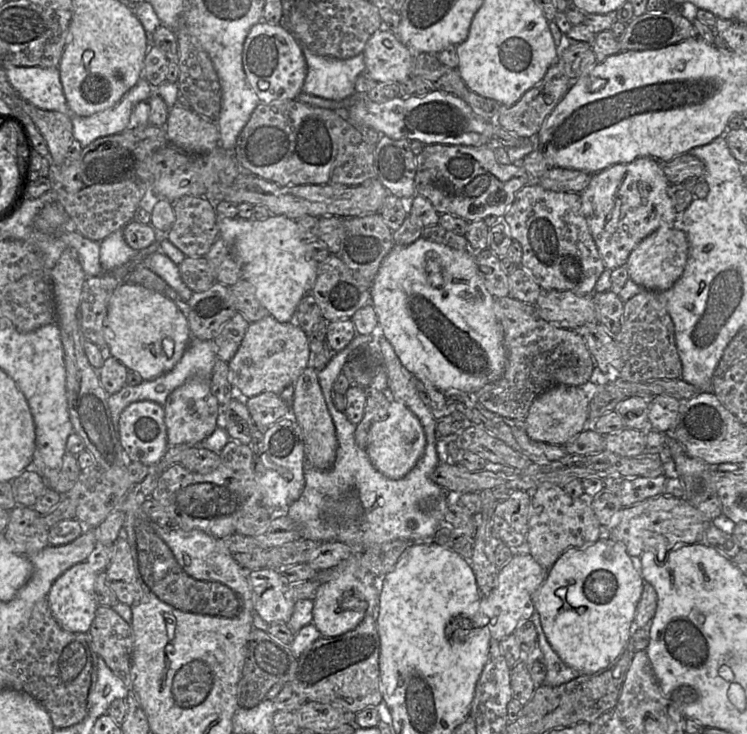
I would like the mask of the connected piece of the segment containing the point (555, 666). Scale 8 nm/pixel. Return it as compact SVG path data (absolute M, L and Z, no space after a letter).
M534 611L530 620L536 628L537 644L544 655L547 669L544 684L542 685L559 686L580 676L581 673L579 671L566 665L552 649L542 629L539 614L536 611Z

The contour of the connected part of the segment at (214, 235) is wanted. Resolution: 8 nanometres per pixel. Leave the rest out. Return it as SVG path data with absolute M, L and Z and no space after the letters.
M193 196L173 202L175 220L167 239L186 257L205 257L219 237L214 205L205 197Z

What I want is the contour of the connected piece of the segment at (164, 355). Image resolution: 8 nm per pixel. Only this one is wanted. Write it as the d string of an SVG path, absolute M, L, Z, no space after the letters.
M130 282L120 283L109 300L105 336L109 355L120 361L128 370L137 372L143 380L153 380L172 370L183 356L192 338L187 318L170 299Z

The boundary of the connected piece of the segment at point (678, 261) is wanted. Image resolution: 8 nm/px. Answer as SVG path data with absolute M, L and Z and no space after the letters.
M676 226L660 227L645 237L629 254L626 268L629 278L644 289L665 291L681 277L688 259L686 234Z

